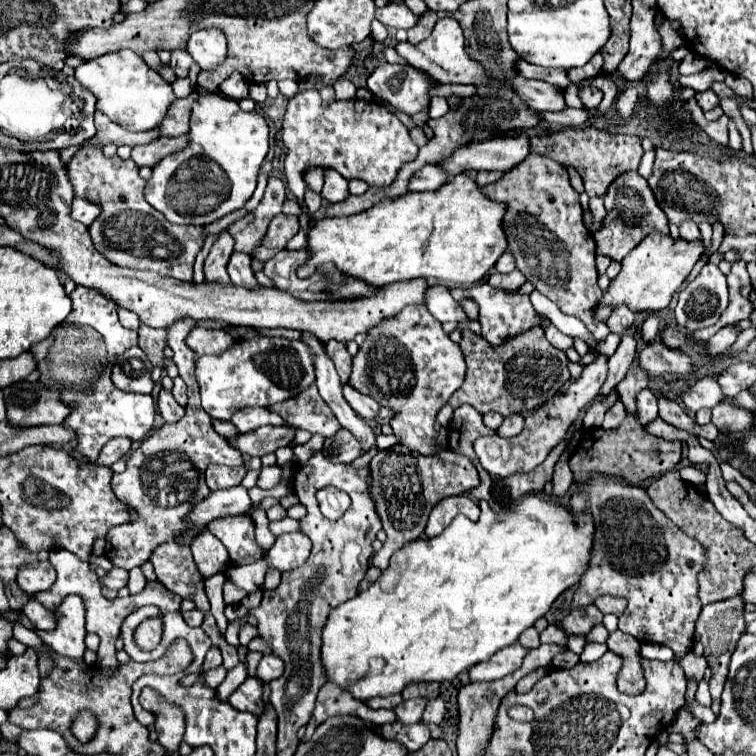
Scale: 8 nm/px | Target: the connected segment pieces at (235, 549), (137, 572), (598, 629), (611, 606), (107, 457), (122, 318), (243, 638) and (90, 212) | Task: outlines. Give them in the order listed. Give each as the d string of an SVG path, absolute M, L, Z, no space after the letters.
M250 515L220 517L208 525L208 531L228 549L232 567L254 563L264 557L264 549L254 539L254 521Z
M140 567L130 570L128 588L131 594L137 594L146 586L146 579Z
M602 623L592 627L592 631L586 635L586 643L604 643L606 639L608 639L608 631Z
M598 597L596 599L596 607L606 615L606 613L614 613L614 615L622 615L624 609L626 609L626 601L624 599L618 599L618 597Z
M116 437L116 439L112 439L104 445L104 449L100 451L100 457L98 457L96 463L104 465L104 467L110 467L114 461L128 455L130 449L132 449L132 441L128 441L128 437Z
M117 306L119 321L123 327L137 331L141 325L139 317L132 311Z
M244 623L244 625L240 627L238 637L240 637L240 643L246 647L254 637L258 637L258 629L256 629L256 627L252 627L252 625L248 625L248 623Z
M76 197L74 203L72 203L72 217L76 217L76 221L84 223L84 225L92 225L92 221L100 215L100 205L88 201L88 199L82 199L82 197Z

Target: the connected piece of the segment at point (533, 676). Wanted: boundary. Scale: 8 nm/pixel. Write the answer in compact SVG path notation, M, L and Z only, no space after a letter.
M540 668L529 673L517 683L515 691L520 694L528 693L531 691L536 682L543 678L547 673L547 668L546 670L545 668Z

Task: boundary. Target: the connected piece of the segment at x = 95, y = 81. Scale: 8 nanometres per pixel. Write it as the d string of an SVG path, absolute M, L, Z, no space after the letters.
M128 49L82 63L76 67L76 79L98 97L96 107L102 113L130 131L156 129L176 99L170 83L166 83L154 69L150 69L136 53Z

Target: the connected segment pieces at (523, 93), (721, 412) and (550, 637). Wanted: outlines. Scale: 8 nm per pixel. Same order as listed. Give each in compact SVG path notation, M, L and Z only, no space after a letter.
M512 77L512 87L520 97L536 111L562 111L566 107L564 89L556 85L548 85L544 81L526 79L526 77Z
M720 401L720 405L716 405L712 409L712 423L720 429L720 431L732 431L732 433L744 433L750 431L754 427L754 415L752 411L734 407L726 401Z
M548 625L542 633L540 633L540 641L542 643L556 643L556 645L560 645L560 647L564 647L566 649L566 635L564 635L564 631L560 631L556 625Z

